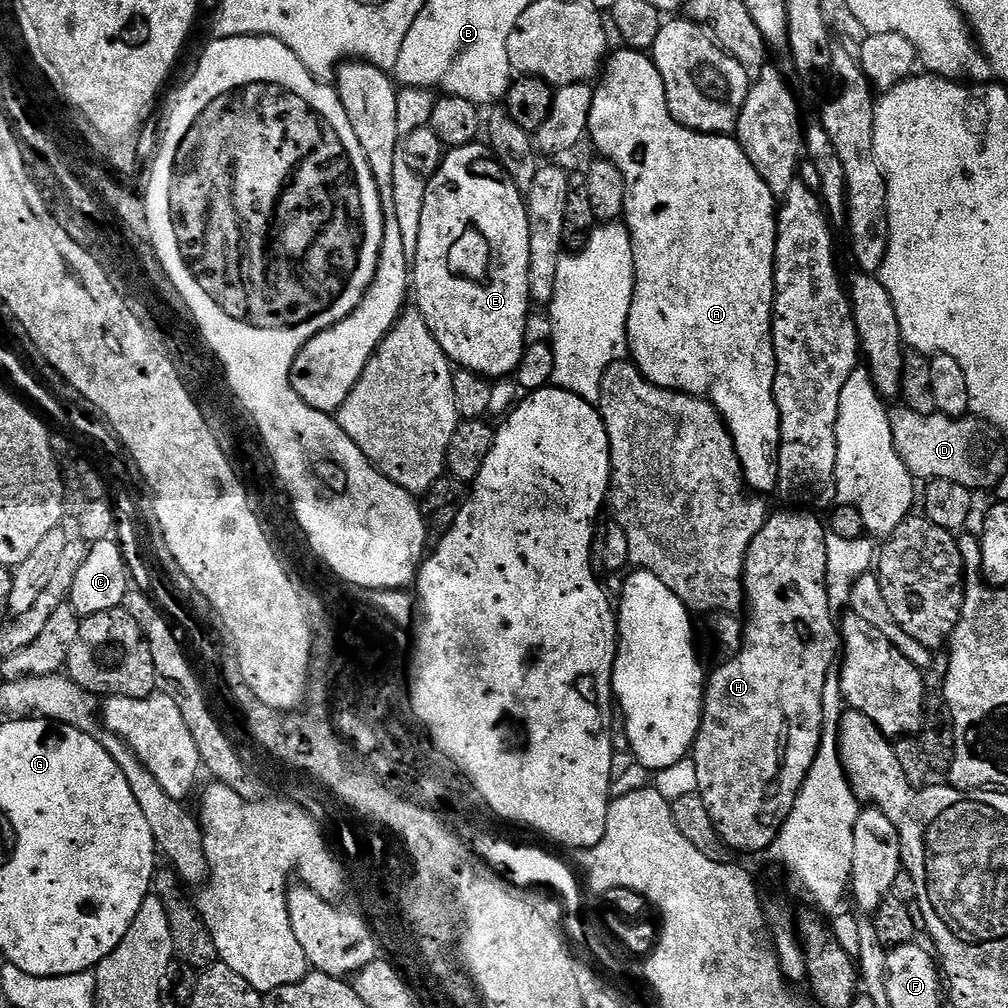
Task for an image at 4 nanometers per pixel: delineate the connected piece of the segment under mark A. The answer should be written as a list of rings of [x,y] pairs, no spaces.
[[[623,47],[607,57],[593,94],[593,106],[589,114],[587,135],[592,138],[596,148],[604,148],[603,159],[610,160],[621,171],[626,182],[626,202],[624,203],[623,223],[632,240],[634,254],[634,294],[628,315],[628,350],[631,363],[639,368],[641,374],[659,388],[671,388],[674,392],[685,392],[687,396],[698,396],[709,400],[724,420],[724,425],[732,436],[740,465],[744,467],[744,482],[756,494],[777,491],[778,458],[780,457],[780,415],[774,398],[774,374],[776,355],[772,345],[772,307],[776,301],[774,290],[774,262],[776,261],[776,213],[777,197],[773,196],[770,186],[754,170],[750,158],[743,152],[735,135],[709,134],[684,128],[670,114],[666,102],[666,86],[658,66],[648,52],[637,52],[635,48]]]

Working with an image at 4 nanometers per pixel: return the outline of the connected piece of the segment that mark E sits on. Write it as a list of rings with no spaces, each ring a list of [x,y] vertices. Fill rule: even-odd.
[[[473,142],[453,148],[444,157],[439,170],[427,181],[425,201],[422,202],[421,232],[418,234],[416,263],[410,268],[410,284],[414,289],[414,304],[426,318],[432,336],[442,346],[453,365],[465,372],[477,372],[479,376],[489,378],[508,378],[515,373],[526,347],[524,335],[528,332],[528,306],[530,307],[530,223],[527,221],[528,205],[516,182],[505,172],[496,160],[490,147],[480,142]]]

